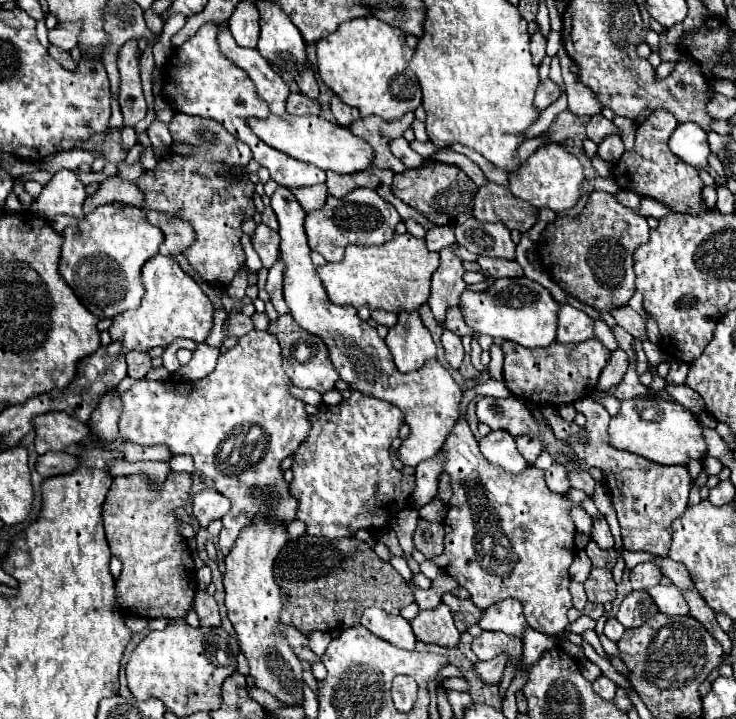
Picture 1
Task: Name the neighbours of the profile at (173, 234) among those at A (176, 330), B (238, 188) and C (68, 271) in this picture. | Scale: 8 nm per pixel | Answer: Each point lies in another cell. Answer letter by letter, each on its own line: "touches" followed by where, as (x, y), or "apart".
A: touches (165, 254)
B: touches (180, 218)
C: touches (157, 227)

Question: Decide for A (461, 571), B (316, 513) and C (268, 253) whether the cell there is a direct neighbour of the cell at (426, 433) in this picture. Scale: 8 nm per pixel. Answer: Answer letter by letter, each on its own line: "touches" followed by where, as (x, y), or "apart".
A: touches (447, 435)
B: touches (382, 399)
C: touches (279, 243)

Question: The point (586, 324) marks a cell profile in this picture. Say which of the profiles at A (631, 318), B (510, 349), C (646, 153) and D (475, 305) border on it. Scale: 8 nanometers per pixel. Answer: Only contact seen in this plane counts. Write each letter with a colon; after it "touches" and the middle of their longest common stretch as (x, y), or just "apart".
A: apart
B: touches (574, 342)
C: apart
D: touches (556, 323)

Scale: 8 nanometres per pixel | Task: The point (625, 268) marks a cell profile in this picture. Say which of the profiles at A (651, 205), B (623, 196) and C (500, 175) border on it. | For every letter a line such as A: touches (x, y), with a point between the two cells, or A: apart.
A: touches (641, 214)
B: touches (622, 204)
C: apart

